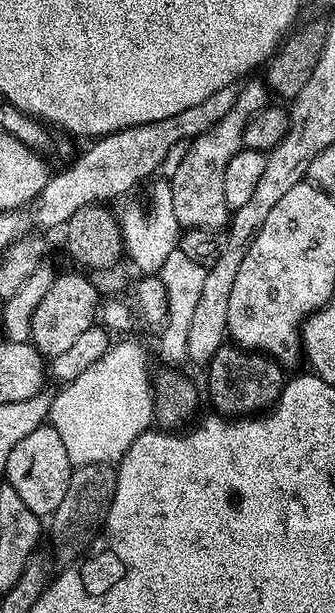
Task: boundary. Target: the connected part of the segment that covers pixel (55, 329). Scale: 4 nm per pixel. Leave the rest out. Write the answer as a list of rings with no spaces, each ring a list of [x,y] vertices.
[[[65,272],[53,280],[53,285],[46,287],[41,294],[41,301],[36,307],[34,316],[31,318],[31,330],[29,340],[41,351],[42,356],[52,358],[63,354],[80,336],[83,330],[94,327],[99,316],[99,299],[97,300],[97,288],[85,276],[77,272]]]

